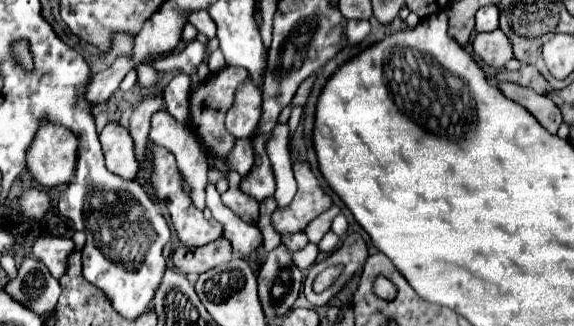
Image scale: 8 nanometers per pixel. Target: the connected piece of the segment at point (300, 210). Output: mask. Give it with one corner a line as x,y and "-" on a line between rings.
293,164
297,194
293,202
285,210
273,212
273,224
279,234
283,232
299,232
313,218
331,208
331,198
321,190
317,178
311,174
309,164

